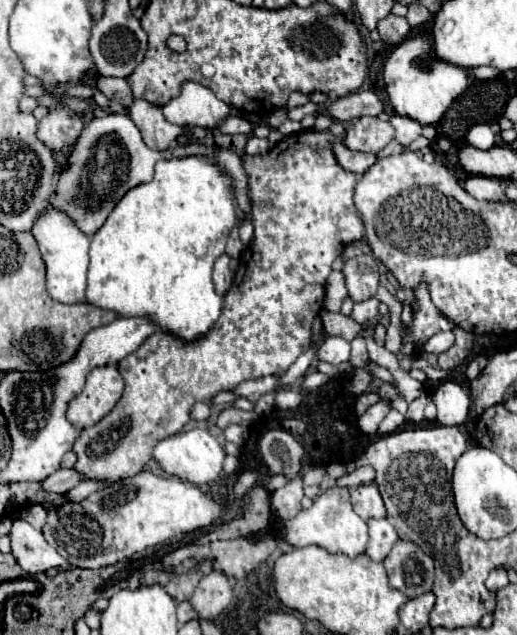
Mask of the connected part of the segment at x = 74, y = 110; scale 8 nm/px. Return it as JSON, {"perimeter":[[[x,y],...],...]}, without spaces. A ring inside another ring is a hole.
{"perimeter":[[[63,99],[63,105],[51,109],[51,113],[39,121],[37,137],[51,149],[63,153],[63,161],[59,169],[65,167],[69,151],[73,149],[77,137],[81,135],[83,127],[93,119],[93,105],[85,103],[83,99]],[[83,113],[83,117],[75,117]]]}

